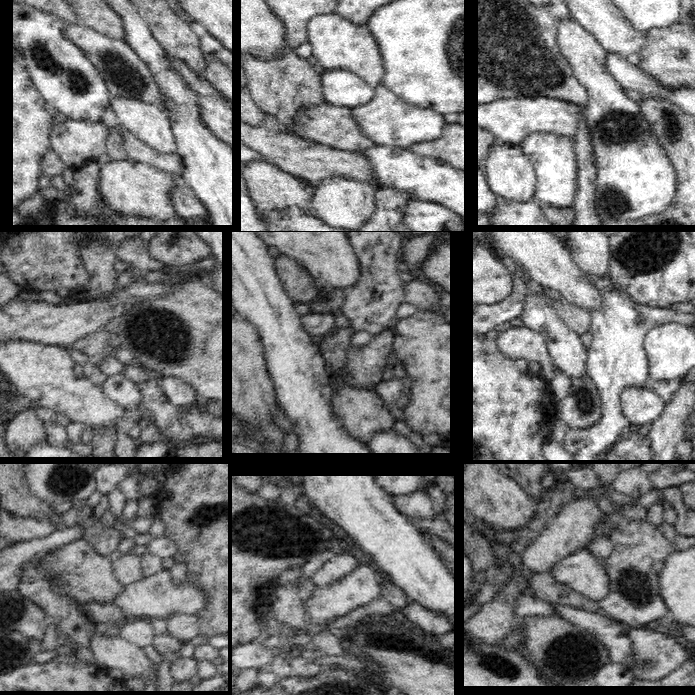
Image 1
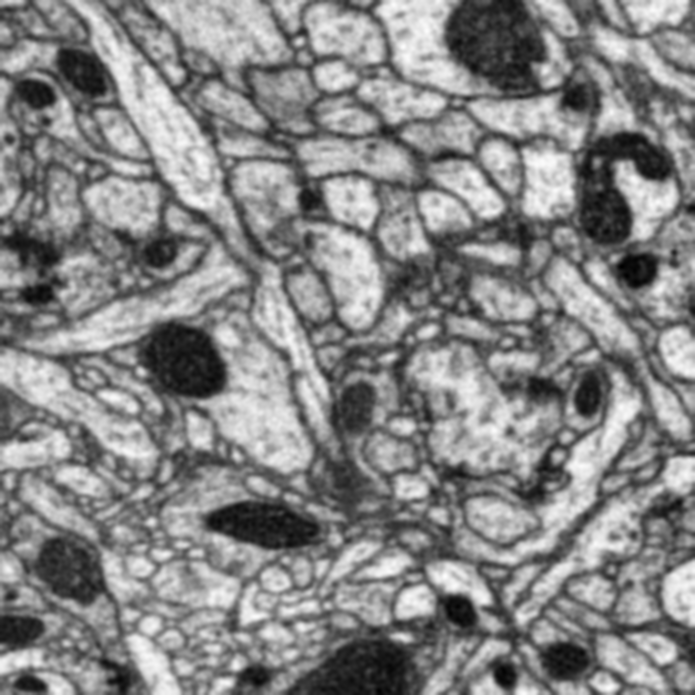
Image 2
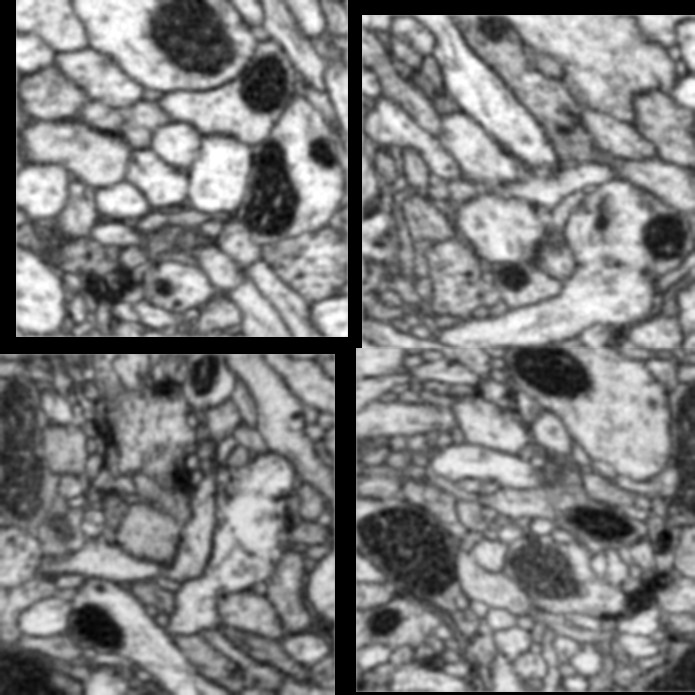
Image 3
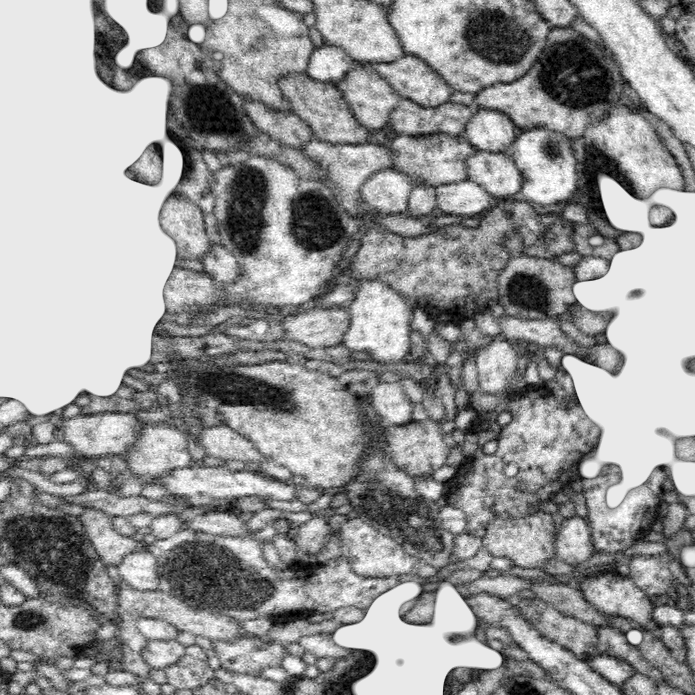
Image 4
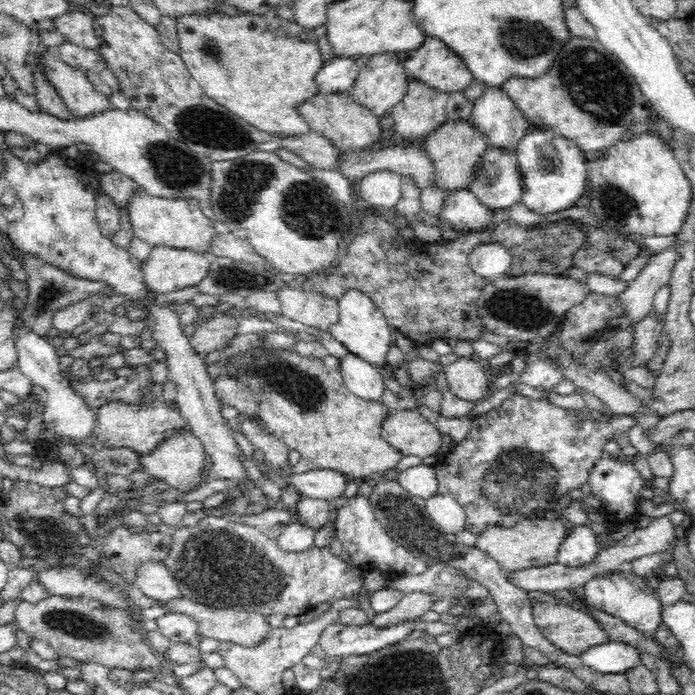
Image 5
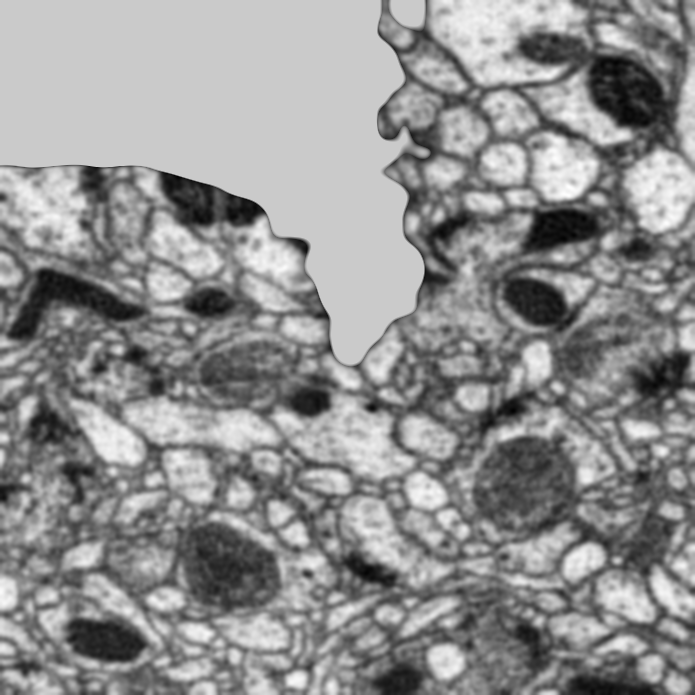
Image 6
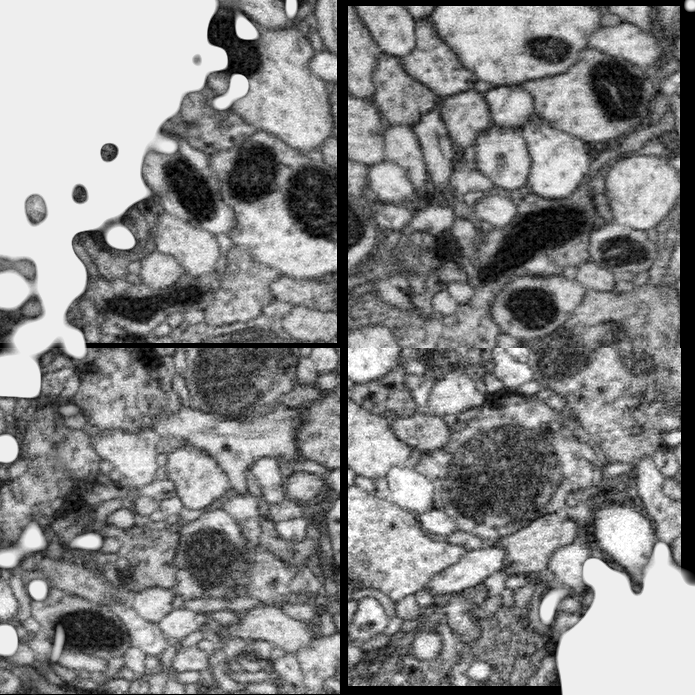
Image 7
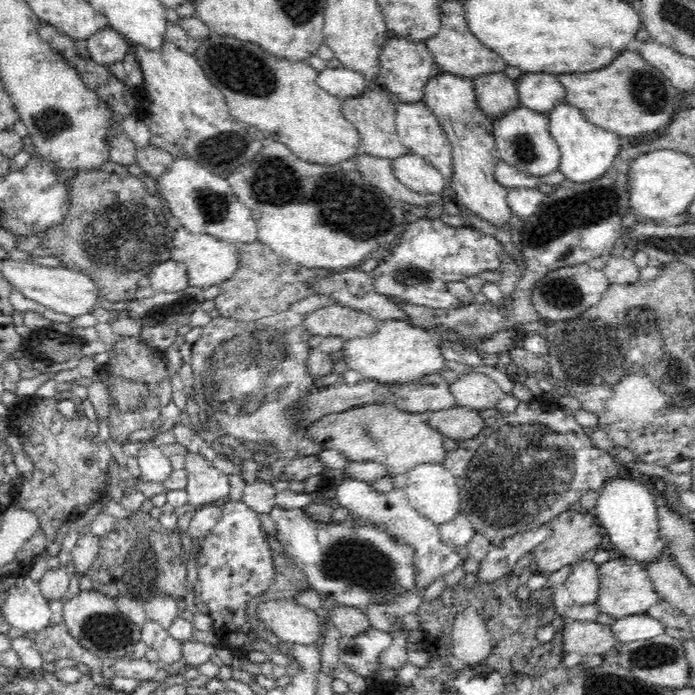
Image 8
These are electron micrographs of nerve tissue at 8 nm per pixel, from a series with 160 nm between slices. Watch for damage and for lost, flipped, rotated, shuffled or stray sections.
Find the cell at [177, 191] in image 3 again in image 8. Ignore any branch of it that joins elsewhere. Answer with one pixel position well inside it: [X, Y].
[523, 140]

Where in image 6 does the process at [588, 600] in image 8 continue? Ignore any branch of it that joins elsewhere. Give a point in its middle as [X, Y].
[586, 558]

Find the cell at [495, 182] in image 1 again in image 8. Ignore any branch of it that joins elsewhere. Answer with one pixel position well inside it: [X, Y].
[539, 93]

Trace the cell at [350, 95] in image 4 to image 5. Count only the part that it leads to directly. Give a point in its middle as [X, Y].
[381, 84]

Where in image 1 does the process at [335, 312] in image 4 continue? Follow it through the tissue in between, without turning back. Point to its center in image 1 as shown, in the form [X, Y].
[297, 283]

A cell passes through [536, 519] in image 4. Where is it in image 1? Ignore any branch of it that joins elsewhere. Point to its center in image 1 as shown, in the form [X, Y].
[483, 489]

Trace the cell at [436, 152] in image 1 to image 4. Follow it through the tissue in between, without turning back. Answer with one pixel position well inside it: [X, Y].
[411, 119]

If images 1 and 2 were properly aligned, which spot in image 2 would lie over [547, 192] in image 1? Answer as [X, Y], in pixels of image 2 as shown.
[542, 204]

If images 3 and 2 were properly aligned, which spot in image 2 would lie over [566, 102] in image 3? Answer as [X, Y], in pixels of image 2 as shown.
[206, 88]

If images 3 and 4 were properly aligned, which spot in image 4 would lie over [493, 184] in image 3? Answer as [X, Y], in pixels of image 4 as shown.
[143, 164]

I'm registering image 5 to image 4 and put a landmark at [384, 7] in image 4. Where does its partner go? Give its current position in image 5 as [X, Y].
[395, 5]

